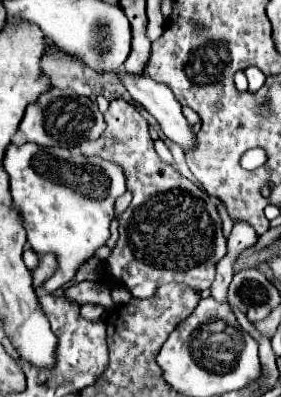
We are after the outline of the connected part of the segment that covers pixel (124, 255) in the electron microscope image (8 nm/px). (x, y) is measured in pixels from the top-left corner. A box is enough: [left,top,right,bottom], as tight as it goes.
[81,101,227,299]

